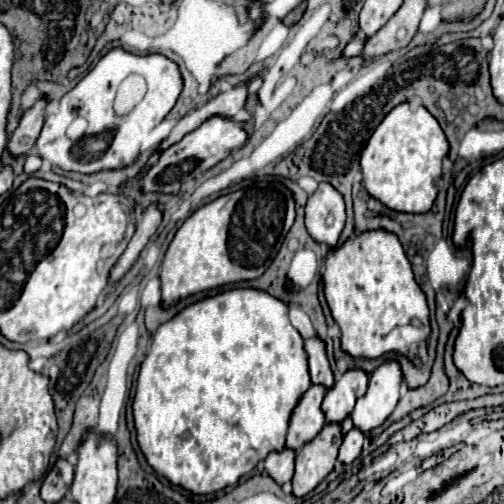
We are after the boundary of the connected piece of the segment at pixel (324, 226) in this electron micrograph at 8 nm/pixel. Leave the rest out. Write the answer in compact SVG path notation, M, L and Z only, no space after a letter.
M320 183L318 191L306 203L306 229L314 241L334 247L344 229L346 213L342 195L328 183Z

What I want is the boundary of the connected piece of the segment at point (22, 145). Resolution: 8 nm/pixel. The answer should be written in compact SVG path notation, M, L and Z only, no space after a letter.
M40 97L20 119L16 131L12 133L12 137L8 139L8 151L12 155L22 155L26 153L30 147L34 147L42 125L44 125L44 113L46 113L46 97Z

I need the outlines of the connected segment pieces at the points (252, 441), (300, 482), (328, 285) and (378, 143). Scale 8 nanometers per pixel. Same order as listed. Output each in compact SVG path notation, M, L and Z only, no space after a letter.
M230 289L230 291L218 293L214 297L202 299L198 303L192 303L190 307L186 307L184 311L180 311L172 321L162 323L158 327L158 331L152 335L150 351L140 367L140 373L138 373L136 397L134 397L134 405L132 405L140 449L146 457L148 465L156 473L164 475L172 485L178 485L190 493L196 493L196 495L208 495L208 493L222 491L226 487L236 485L238 479L242 475L248 475L256 467L258 461L266 459L268 453L284 449L284 439L286 439L290 415L310 385L312 383L310 383L310 375L308 375L304 341L288 319L288 305L286 303L278 301L276 297L268 295L266 291L256 291L256 289Z
M326 425L308 447L296 453L296 471L292 477L292 495L308 495L332 469L336 463L338 447L342 443L340 425Z
M368 231L364 235L354 233L340 249L336 249L336 251L330 249L330 253L326 257L326 263L324 263L324 275L322 277L324 277L324 295L326 295L326 301L328 301L328 307L332 311L334 321L340 325L340 331L342 331L342 351L344 353L348 353L350 357L356 357L356 359L376 359L376 357L382 357L386 353L398 353L398 355L404 355L406 359L410 359L412 363L418 363L420 343L426 341L430 337L430 331L432 331L430 329L430 309L428 309L424 291L414 281L414 273L412 273L410 261L406 259L404 249L400 247L400 241L396 239L396 235L388 235L388 231Z
M400 103L376 127L366 149L362 151L362 157L360 157L360 167L362 167L362 175L364 175L362 183L368 191L368 195L372 195L376 201L380 201L382 205L386 205L392 211L426 213L432 209L432 205L436 201L438 181L442 175L442 159L448 155L448 151L450 151L450 147L448 147L446 135L440 129L438 121L428 113L428 109L424 109L422 105L414 107L410 103Z

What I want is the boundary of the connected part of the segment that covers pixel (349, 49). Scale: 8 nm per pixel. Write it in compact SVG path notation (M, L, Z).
M356 35L356 37L354 37L354 39L344 47L342 55L344 55L344 57L354 57L354 55L358 55L358 53L362 51L364 43L366 43L366 39L360 39L360 35Z

